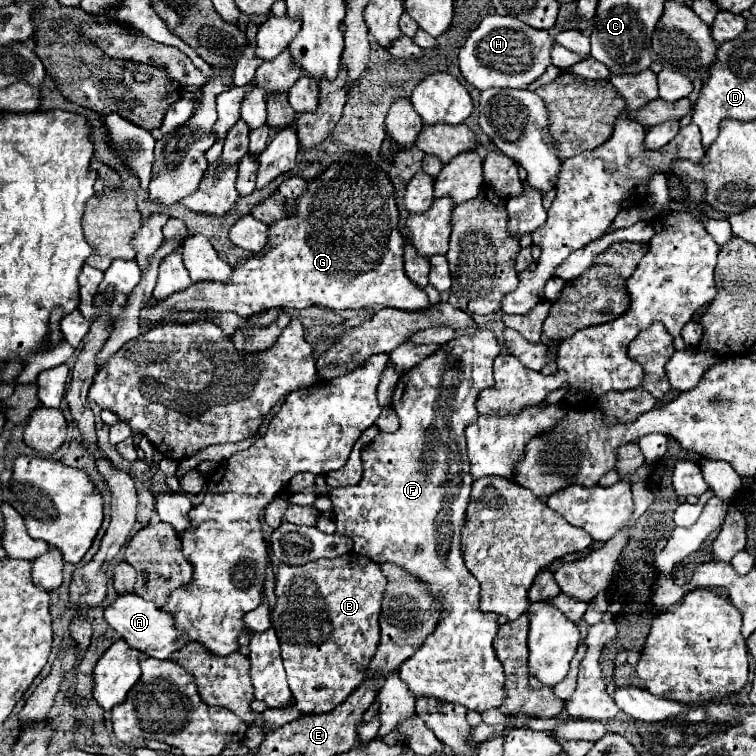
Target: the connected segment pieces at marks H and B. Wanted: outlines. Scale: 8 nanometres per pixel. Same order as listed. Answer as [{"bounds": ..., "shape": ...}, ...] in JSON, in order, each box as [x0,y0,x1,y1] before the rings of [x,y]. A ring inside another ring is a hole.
[{"bounds":[460,16,554,88],"shape":[[[486,16],[460,48],[460,72],[468,84],[486,88],[526,88],[550,66],[550,46],[554,36],[546,30],[534,30],[512,16]]]},{"bounds":[262,552,386,730],"shape":[[[354,552],[332,560],[316,560],[302,566],[276,564],[276,598],[278,604],[272,612],[272,626],[282,644],[282,660],[288,676],[290,690],[294,694],[294,704],[286,708],[268,708],[262,712],[262,724],[270,730],[278,730],[286,722],[292,722],[304,714],[322,714],[344,702],[364,678],[376,644],[380,640],[378,614],[382,606],[386,580],[380,566],[366,560]]]}]

